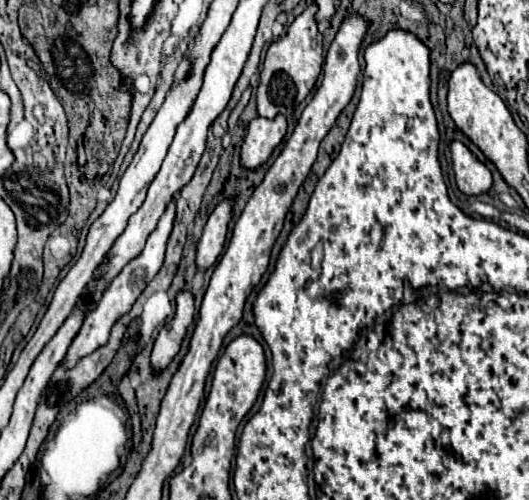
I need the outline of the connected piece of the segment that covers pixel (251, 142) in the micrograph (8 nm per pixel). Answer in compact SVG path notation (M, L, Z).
M278 115L276 119L264 119L264 117L252 119L240 151L242 167L244 169L262 167L270 159L278 143L284 139L284 135L286 135L284 115Z

